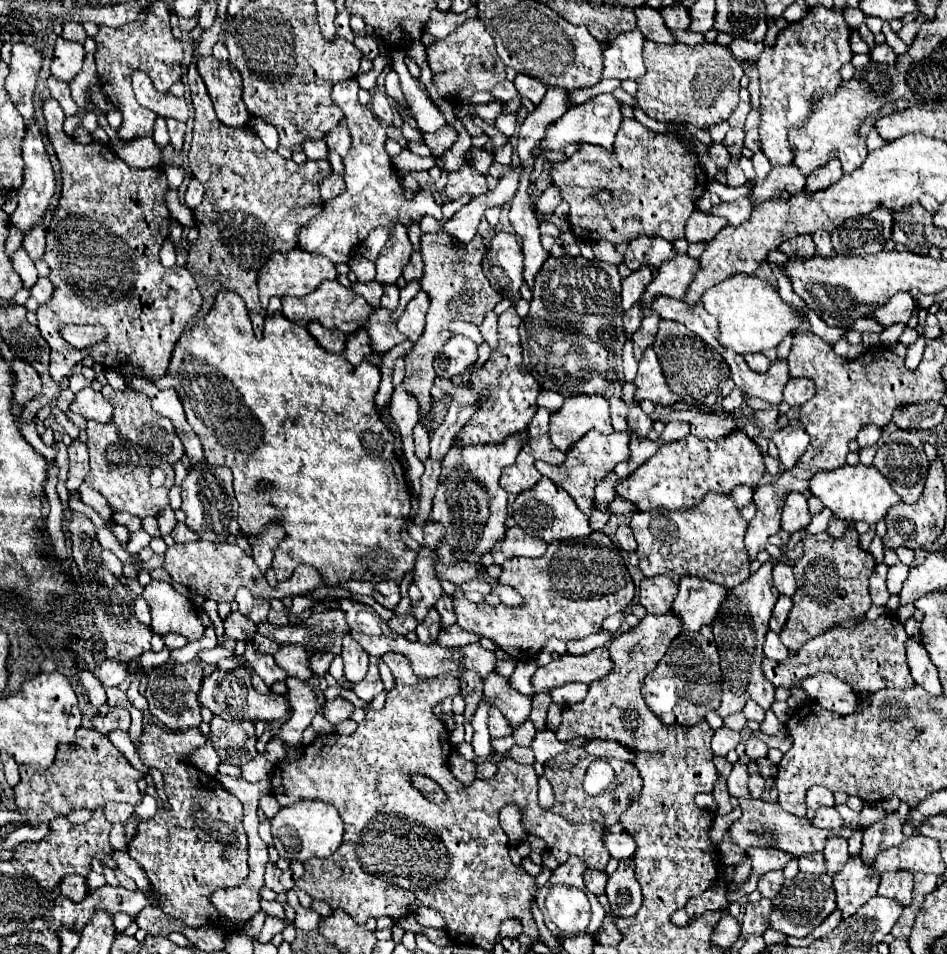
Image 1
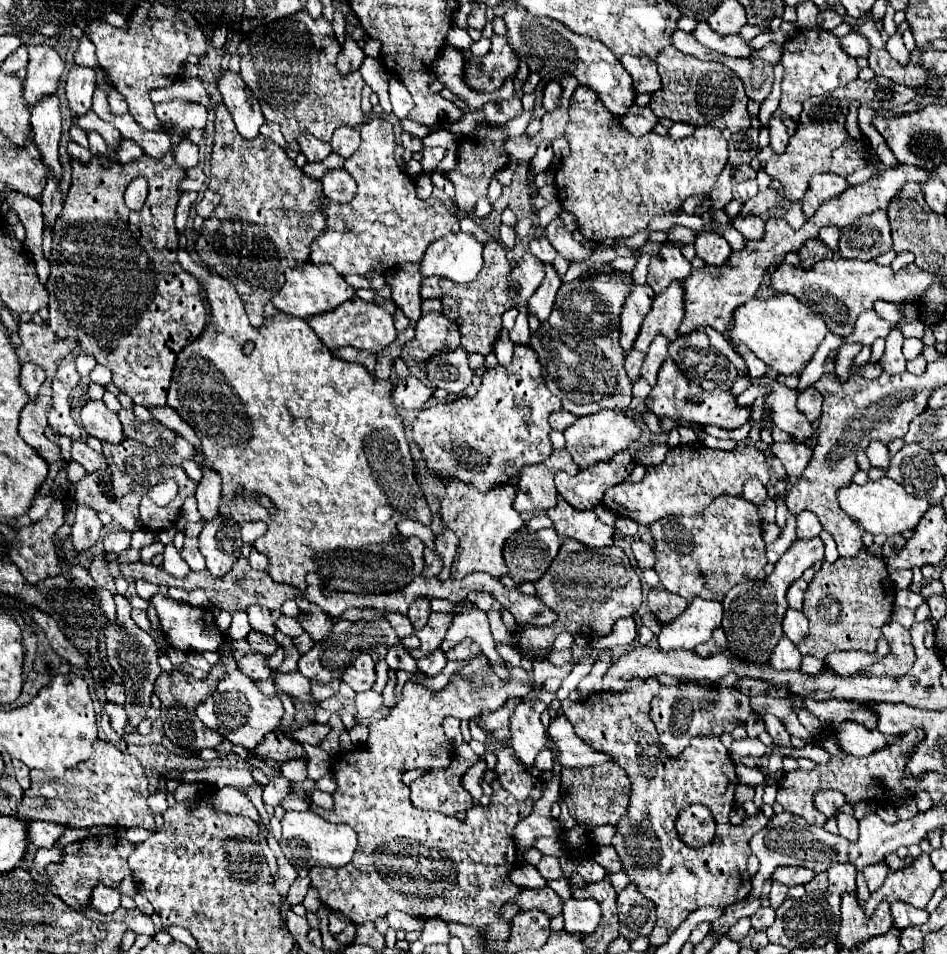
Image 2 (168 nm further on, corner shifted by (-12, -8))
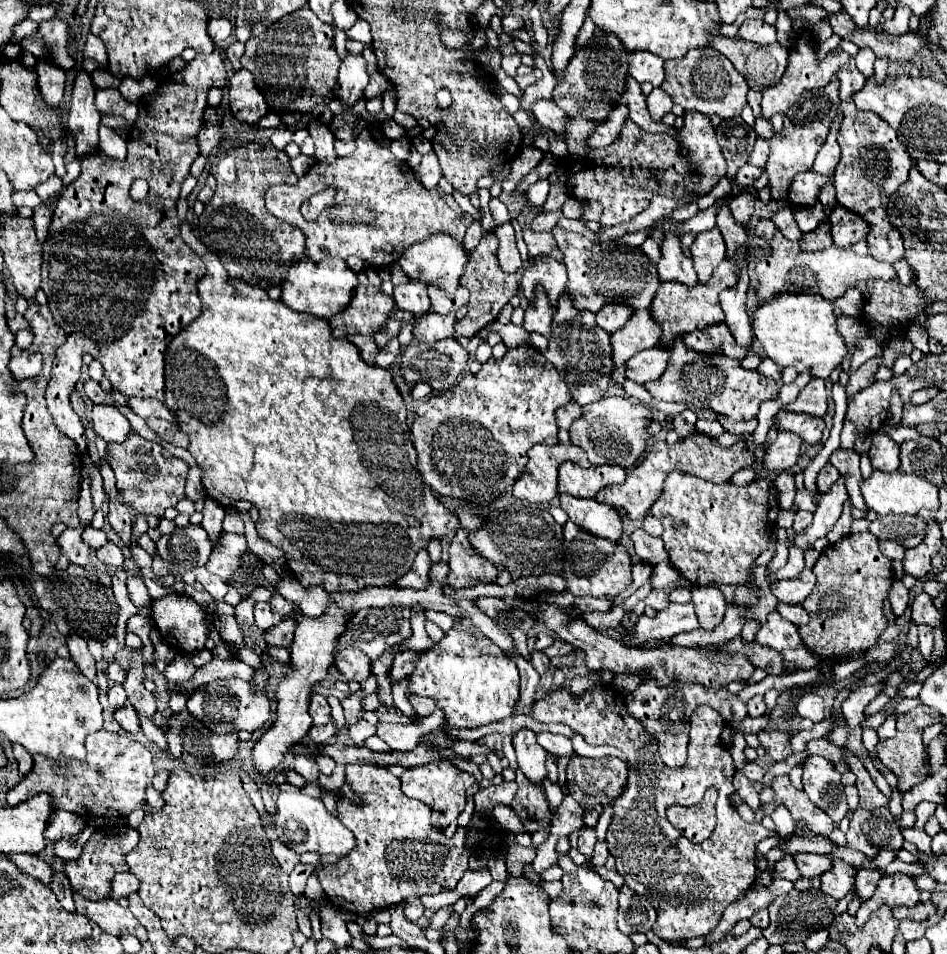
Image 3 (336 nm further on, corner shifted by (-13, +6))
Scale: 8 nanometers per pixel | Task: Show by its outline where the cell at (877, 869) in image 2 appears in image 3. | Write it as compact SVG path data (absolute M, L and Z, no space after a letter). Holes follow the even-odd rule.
M859 870L857 872L855 890L857 890L857 896L861 902L865 902L873 896L873 890L875 890L879 878L881 878L881 874L877 870Z

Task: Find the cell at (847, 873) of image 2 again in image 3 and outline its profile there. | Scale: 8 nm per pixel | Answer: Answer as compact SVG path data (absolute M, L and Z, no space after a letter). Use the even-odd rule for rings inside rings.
M833 858L833 870L821 876L821 892L837 900L841 900L853 884L855 884L853 868L847 862L837 860L837 858Z

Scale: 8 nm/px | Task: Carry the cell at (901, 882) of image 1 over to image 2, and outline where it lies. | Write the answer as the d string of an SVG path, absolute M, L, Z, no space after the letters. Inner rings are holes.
M896 900L894 904L890 904L890 910L892 910L894 924L900 930L904 930L906 926L914 926L914 924L928 922L928 912L924 908L914 908L912 904L906 904L902 900Z

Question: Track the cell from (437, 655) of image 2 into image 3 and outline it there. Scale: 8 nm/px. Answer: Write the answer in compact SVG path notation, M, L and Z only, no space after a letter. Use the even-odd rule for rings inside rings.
M401 652L401 654L397 654L397 658L395 658L395 662L393 662L393 668L391 668L391 680L393 682L401 682L405 676L409 676L411 672L413 672L413 662L417 660L417 656L419 656L419 652Z

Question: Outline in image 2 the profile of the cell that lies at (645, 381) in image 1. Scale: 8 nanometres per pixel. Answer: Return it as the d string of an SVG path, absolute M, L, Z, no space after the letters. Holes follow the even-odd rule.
M672 358L664 360L658 372L658 382L644 402L646 402L646 408L652 410L656 416L666 416L672 420L688 420L696 424L716 424L726 430L734 430L750 420L750 406L740 408L736 404L736 398L730 392L722 392L722 390L704 392L704 388L696 388L696 384L684 378L684 374L676 368Z

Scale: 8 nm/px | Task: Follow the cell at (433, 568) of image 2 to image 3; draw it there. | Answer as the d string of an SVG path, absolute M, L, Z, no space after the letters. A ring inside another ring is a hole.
M421 550L411 566L411 570L401 576L395 582L395 588L413 588L413 590L425 590L429 586L429 570L431 570L431 562L429 562L429 554L427 550Z

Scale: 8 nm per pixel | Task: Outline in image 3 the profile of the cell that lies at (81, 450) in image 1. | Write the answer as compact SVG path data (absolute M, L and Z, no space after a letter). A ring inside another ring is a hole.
M81 524L79 528L73 528L73 530L67 528L57 538L57 544L61 548L61 554L69 560L69 564L87 566L87 562L89 562L89 546L81 540L81 532L85 528L87 528L85 524Z

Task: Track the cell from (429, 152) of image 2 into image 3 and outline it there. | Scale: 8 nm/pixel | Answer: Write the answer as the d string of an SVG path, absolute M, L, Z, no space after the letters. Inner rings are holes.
M429 152L429 154L423 156L415 178L417 178L417 182L421 182L427 190L437 188L437 182L439 182L439 178L441 178L441 168L439 168L439 160L437 160L437 154L435 154L435 152Z

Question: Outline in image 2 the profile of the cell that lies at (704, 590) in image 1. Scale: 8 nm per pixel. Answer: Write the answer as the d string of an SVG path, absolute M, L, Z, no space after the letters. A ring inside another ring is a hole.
M696 596L688 608L672 620L672 624L664 624L658 634L658 644L662 650L692 650L698 644L706 642L712 632L722 622L722 604L716 600L704 600Z

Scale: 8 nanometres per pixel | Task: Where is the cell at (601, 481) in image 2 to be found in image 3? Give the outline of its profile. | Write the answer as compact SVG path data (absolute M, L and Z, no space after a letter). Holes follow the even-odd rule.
M565 462L559 468L559 492L575 498L595 498L601 488L625 482L625 470L621 466L591 466L581 470L573 462Z

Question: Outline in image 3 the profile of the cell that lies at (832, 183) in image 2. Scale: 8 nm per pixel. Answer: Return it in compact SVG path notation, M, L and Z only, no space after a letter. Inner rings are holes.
M805 172L805 174L797 174L797 178L793 178L789 190L787 190L787 200L791 206L803 206L809 208L817 202L817 194L819 194L819 186L813 184L813 172Z

